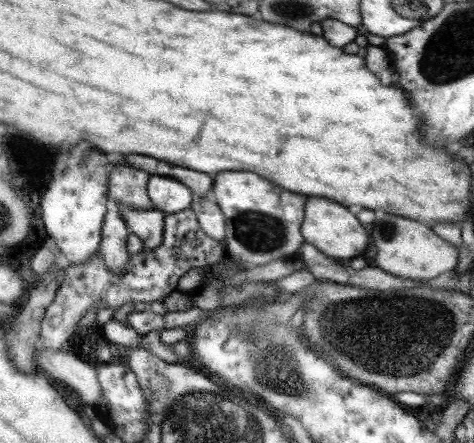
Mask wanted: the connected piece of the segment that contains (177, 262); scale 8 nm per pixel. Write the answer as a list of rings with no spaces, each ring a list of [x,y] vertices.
[[[190,208],[165,215],[162,242],[152,249],[142,249],[146,260],[158,260],[160,268],[138,268],[138,258],[131,254],[124,272],[119,275],[107,269],[99,249],[85,263],[69,264],[64,268],[64,278],[57,288],[55,299],[48,305],[41,320],[38,347],[58,349],[74,334],[74,324],[80,316],[91,310],[94,304],[101,308],[119,309],[127,302],[144,302],[148,306],[155,300],[162,301],[177,288],[179,278],[192,269],[216,264],[226,255],[224,243],[208,236],[199,225],[196,213]]]

